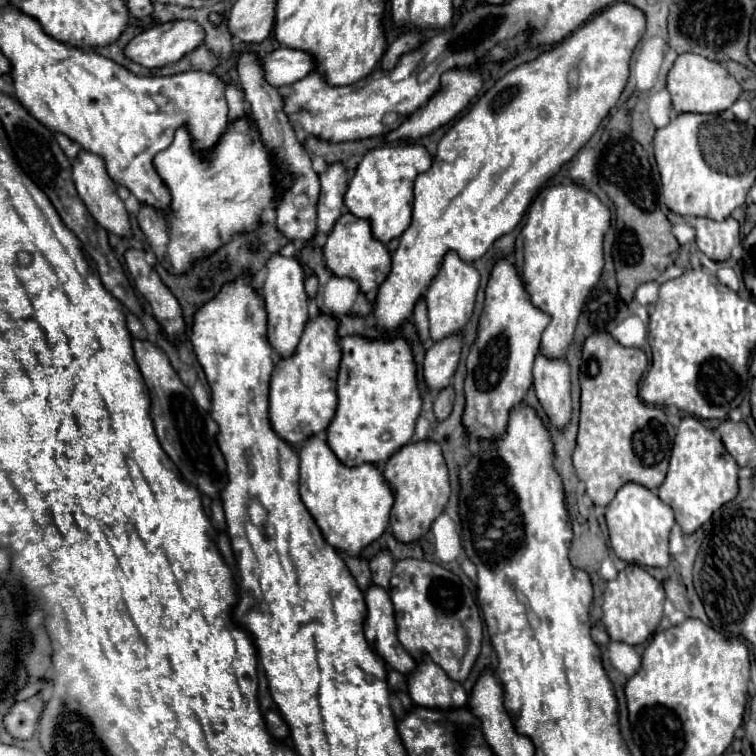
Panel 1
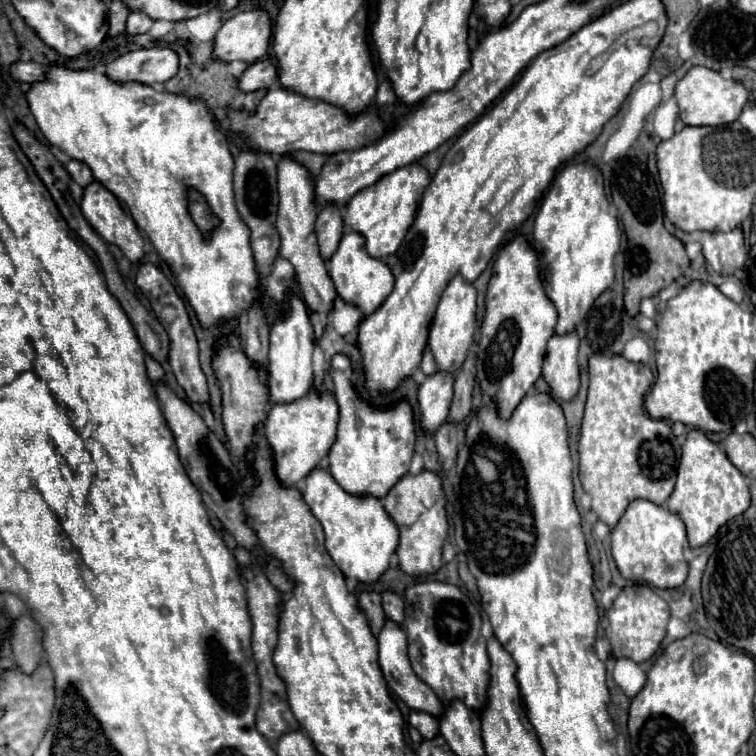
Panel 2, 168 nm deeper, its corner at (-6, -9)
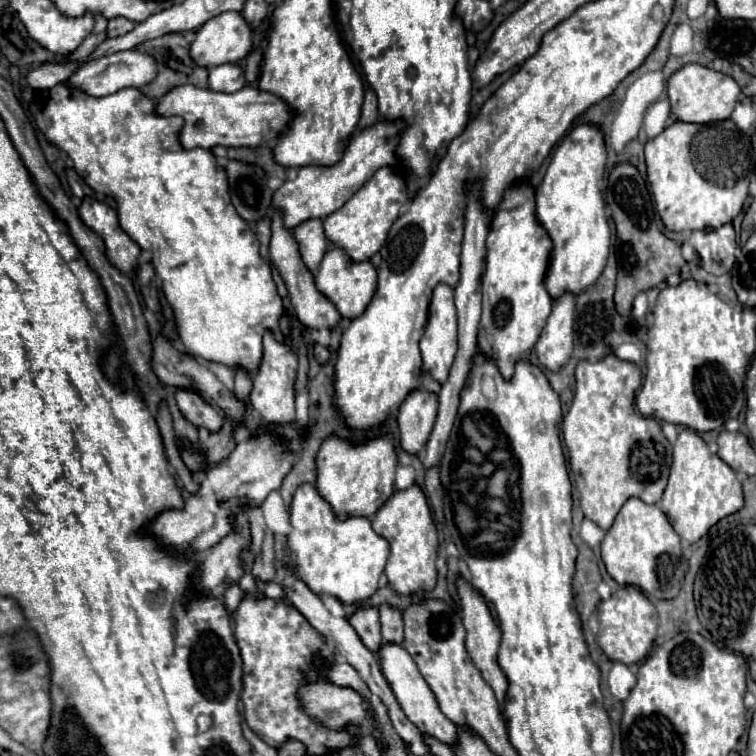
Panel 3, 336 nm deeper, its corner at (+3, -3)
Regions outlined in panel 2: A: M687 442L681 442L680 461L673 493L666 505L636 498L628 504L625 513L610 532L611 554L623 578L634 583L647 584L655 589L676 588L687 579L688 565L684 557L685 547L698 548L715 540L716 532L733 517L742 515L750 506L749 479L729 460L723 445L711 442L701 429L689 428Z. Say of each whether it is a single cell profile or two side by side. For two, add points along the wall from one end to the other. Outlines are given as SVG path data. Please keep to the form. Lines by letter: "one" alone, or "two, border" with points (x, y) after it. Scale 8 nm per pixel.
A: two, border (665, 506), (684, 523), (687, 546)

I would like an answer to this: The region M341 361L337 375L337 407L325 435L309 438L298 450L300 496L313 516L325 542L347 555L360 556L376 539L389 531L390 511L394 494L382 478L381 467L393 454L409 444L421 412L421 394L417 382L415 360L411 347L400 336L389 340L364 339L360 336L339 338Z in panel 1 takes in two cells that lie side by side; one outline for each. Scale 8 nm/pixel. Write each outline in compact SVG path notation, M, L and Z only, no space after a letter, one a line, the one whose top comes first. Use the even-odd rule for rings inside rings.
M360 336L339 338L341 361L337 375L337 407L325 441L342 466L369 463L382 467L409 444L421 412L421 394L411 347L400 336L389 340Z
M323 435L309 438L308 442L303 442L298 450L298 458L301 500L313 516L313 520L329 546L337 549L340 554L360 556L367 545L372 545L376 539L389 531L394 494L389 486L386 486L385 478L382 478L381 467L370 466L369 463L357 467L342 466L333 451L329 450L329 445Z

